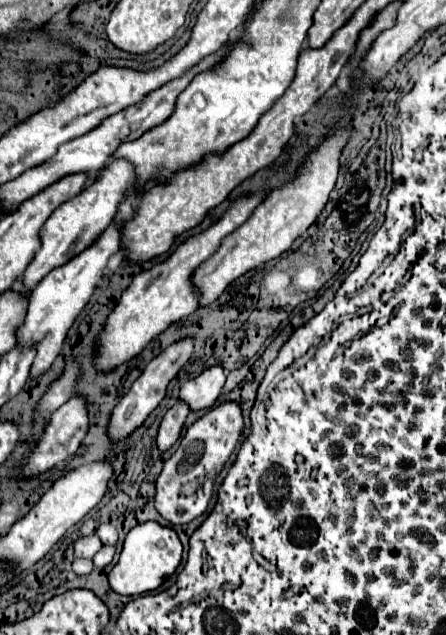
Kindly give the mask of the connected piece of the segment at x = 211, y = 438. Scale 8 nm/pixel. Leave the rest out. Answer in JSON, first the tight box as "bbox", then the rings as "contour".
{"bbox":[154,402,242,526],"contour":[[[222,402],[220,406],[208,410],[202,418],[198,418],[180,440],[180,446],[164,462],[162,474],[156,480],[154,508],[172,524],[182,526],[198,518],[210,498],[216,476],[222,472],[224,462],[230,458],[232,450],[238,446],[242,434],[242,410],[236,402]]]}

